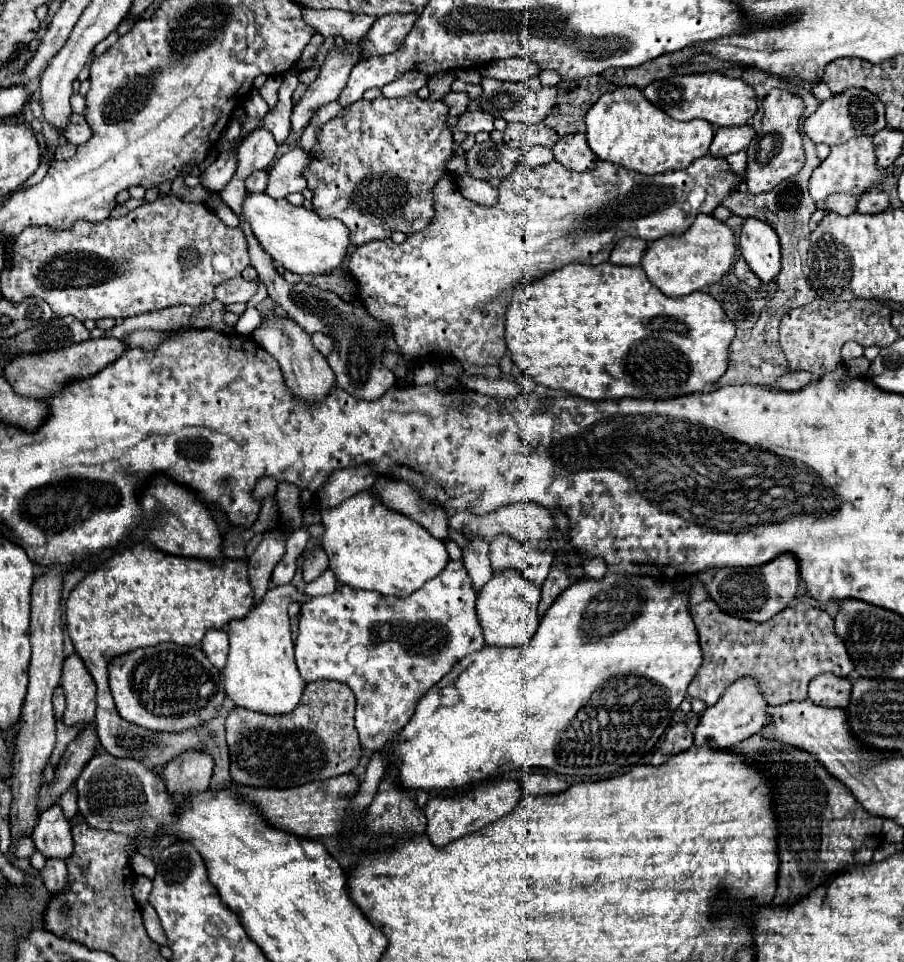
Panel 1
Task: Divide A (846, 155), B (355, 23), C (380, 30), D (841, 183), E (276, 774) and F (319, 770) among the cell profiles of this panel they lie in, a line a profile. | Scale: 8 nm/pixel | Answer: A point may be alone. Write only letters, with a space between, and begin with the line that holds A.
A D
B
C
E F

